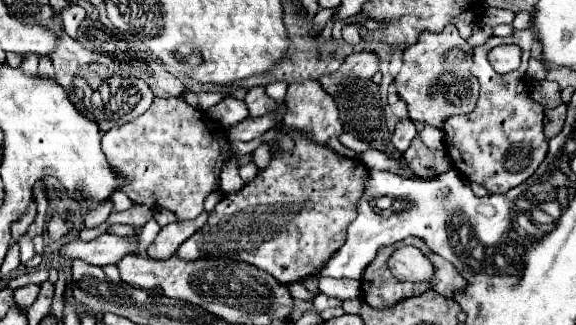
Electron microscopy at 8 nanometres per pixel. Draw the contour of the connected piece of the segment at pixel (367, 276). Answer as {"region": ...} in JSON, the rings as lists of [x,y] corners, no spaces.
{"region":[[[403,241],[401,243],[395,243],[395,245],[387,245],[387,247],[381,247],[379,253],[377,253],[377,259],[373,259],[367,267],[367,271],[363,273],[363,283],[361,283],[361,293],[363,293],[363,299],[375,307],[375,309],[387,309],[387,307],[393,307],[397,305],[401,299],[409,299],[413,295],[421,295],[429,283],[409,283],[409,281],[397,281],[389,267],[387,267],[387,259],[389,255],[399,249],[401,245],[405,245]]]}

